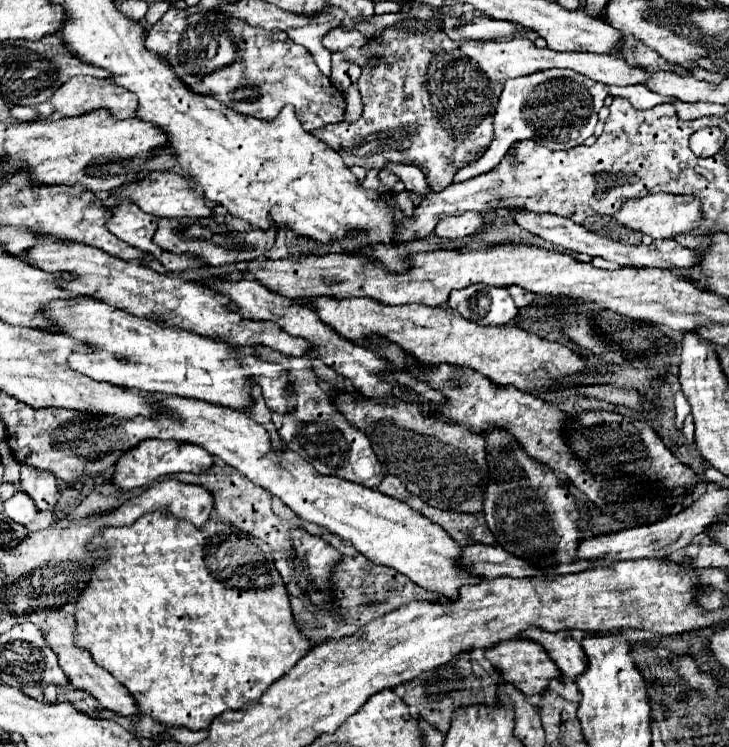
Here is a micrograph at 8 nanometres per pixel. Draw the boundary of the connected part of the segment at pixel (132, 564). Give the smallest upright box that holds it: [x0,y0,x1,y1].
[76,510,310,730]

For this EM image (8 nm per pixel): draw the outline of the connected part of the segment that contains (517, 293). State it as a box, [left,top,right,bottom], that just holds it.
[508,288,538,308]

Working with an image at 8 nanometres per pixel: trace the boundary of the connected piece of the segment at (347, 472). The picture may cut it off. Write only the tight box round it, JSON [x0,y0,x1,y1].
[252,346,386,488]

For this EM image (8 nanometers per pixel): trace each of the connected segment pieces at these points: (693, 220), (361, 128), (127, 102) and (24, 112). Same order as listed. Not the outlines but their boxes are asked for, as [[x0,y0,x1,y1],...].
[[614,194,700,238],[314,16,502,190],[50,76,138,118],[12,106,38,122]]

